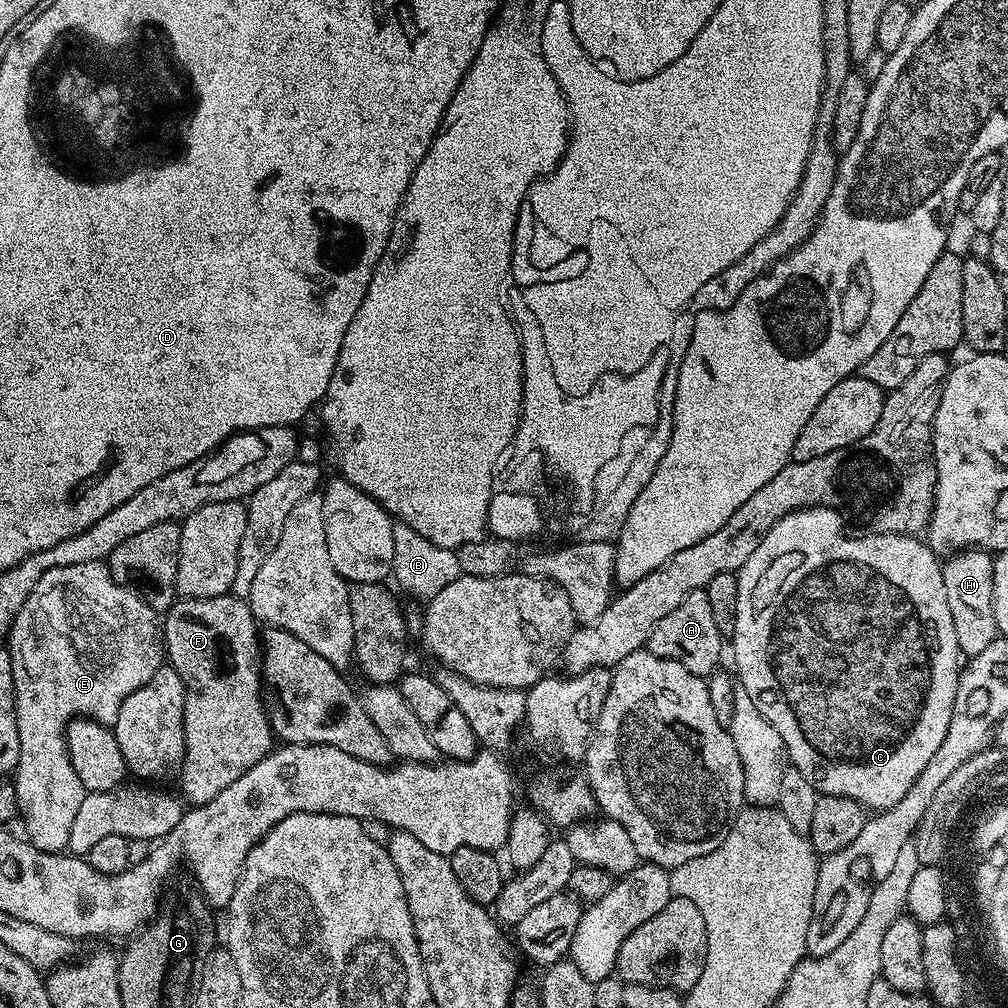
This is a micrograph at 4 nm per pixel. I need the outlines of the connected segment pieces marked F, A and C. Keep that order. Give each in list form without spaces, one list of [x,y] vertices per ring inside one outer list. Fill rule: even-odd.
[[[234,596],[180,598],[162,620],[162,639],[167,663],[182,678],[184,687],[184,765],[180,767],[179,791],[189,805],[205,804],[230,782],[242,778],[254,762],[262,762],[274,747],[272,724],[268,721],[266,700],[262,695],[262,636],[247,599]]]
[[[701,590],[694,594],[686,594],[658,626],[648,639],[647,649],[653,652],[658,658],[670,658],[682,662],[690,674],[698,674],[705,678],[709,677],[713,671],[721,667],[720,651],[725,651],[726,640],[720,635],[718,626],[714,626],[714,610],[710,610],[710,598],[707,591]]]
[[[832,506],[800,508],[797,512],[791,512],[788,516],[782,517],[765,534],[762,542],[758,542],[758,550],[754,550],[754,554],[750,554],[750,558],[746,558],[746,562],[740,567],[736,577],[738,582],[738,618],[734,622],[734,634],[730,637],[730,652],[732,648],[732,656],[736,659],[734,672],[738,677],[738,683],[746,686],[746,690],[750,692],[750,702],[754,702],[754,706],[758,706],[758,710],[766,718],[766,722],[770,722],[770,726],[774,726],[774,730],[778,730],[778,734],[782,737],[782,742],[788,751],[791,767],[801,772],[806,777],[806,782],[810,782],[810,786],[814,786],[819,795],[845,796],[863,804],[865,809],[883,810],[902,802],[902,798],[906,798],[906,794],[910,790],[910,786],[914,786],[918,774],[922,774],[922,770],[926,770],[926,762],[930,762],[930,758],[934,758],[934,754],[938,754],[938,746],[942,746],[942,738],[946,738],[946,734],[950,730],[950,714],[954,710],[954,694],[958,694],[962,653],[958,646],[958,634],[954,634],[954,618],[950,614],[950,606],[946,602],[946,582],[944,581],[941,557],[933,554],[932,547],[923,539],[912,534],[897,535],[895,532],[885,536],[863,534],[864,536],[856,536],[851,540],[850,537],[844,536],[844,520],[836,512],[839,511]]]

